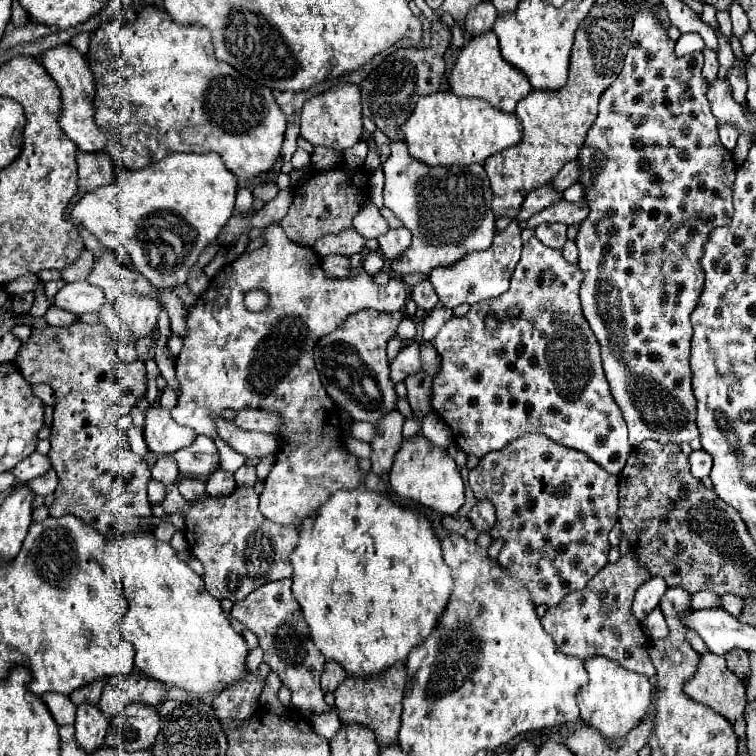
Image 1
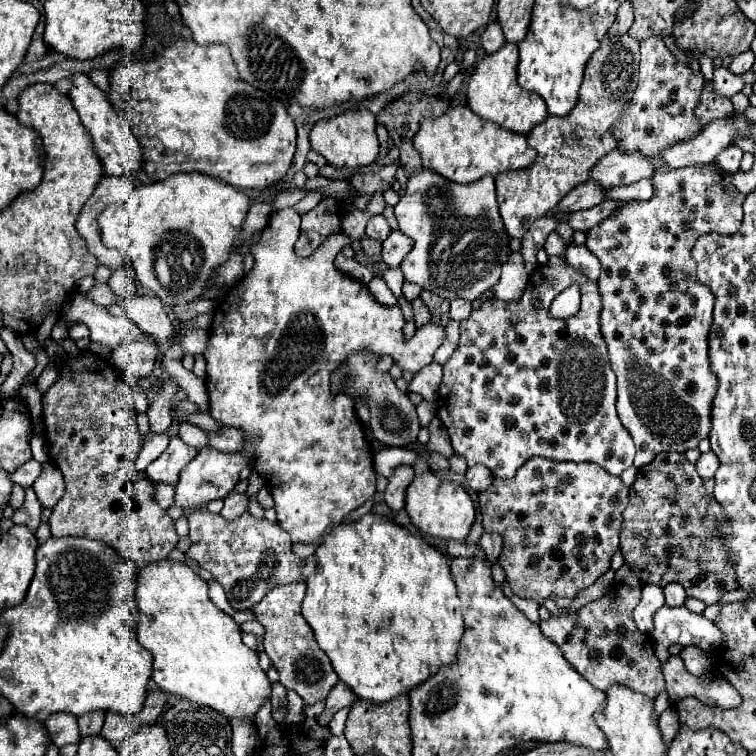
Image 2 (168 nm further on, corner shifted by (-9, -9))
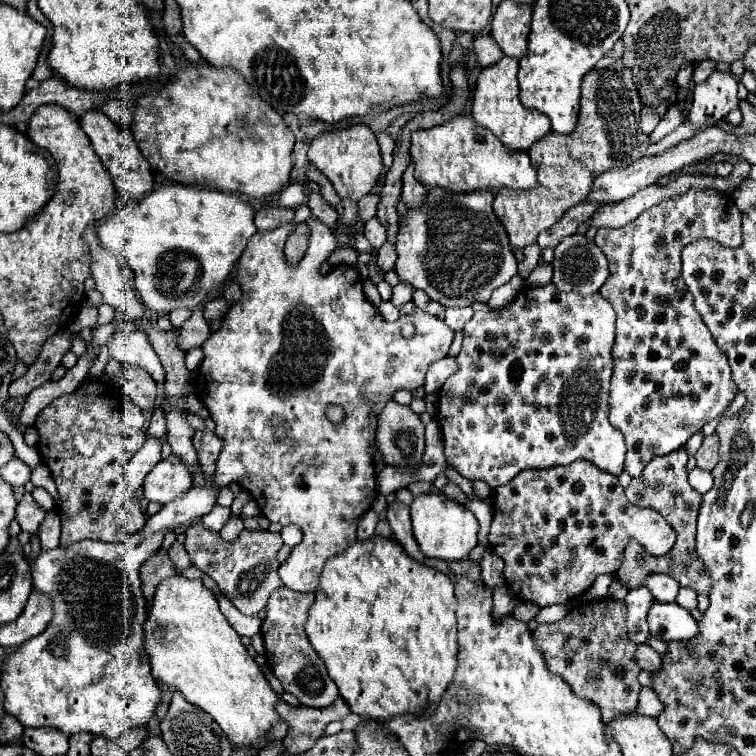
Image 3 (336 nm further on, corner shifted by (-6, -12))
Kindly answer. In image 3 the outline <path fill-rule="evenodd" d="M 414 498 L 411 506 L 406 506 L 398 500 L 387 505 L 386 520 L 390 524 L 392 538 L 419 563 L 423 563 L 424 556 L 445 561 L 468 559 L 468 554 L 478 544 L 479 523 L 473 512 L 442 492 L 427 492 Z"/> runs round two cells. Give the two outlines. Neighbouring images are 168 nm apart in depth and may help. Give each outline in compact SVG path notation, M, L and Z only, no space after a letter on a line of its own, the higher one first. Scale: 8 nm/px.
M427 492L414 498L410 506L410 519L413 537L422 555L431 559L445 559L445 561L468 559L468 554L478 544L479 523L473 512L442 492L439 494Z
M398 500L394 501L386 507L386 520L390 524L392 538L401 544L405 552L409 553L409 556L413 557L417 562L423 563L424 555L422 555L421 549L413 537L410 506L406 506L403 502L398 502Z

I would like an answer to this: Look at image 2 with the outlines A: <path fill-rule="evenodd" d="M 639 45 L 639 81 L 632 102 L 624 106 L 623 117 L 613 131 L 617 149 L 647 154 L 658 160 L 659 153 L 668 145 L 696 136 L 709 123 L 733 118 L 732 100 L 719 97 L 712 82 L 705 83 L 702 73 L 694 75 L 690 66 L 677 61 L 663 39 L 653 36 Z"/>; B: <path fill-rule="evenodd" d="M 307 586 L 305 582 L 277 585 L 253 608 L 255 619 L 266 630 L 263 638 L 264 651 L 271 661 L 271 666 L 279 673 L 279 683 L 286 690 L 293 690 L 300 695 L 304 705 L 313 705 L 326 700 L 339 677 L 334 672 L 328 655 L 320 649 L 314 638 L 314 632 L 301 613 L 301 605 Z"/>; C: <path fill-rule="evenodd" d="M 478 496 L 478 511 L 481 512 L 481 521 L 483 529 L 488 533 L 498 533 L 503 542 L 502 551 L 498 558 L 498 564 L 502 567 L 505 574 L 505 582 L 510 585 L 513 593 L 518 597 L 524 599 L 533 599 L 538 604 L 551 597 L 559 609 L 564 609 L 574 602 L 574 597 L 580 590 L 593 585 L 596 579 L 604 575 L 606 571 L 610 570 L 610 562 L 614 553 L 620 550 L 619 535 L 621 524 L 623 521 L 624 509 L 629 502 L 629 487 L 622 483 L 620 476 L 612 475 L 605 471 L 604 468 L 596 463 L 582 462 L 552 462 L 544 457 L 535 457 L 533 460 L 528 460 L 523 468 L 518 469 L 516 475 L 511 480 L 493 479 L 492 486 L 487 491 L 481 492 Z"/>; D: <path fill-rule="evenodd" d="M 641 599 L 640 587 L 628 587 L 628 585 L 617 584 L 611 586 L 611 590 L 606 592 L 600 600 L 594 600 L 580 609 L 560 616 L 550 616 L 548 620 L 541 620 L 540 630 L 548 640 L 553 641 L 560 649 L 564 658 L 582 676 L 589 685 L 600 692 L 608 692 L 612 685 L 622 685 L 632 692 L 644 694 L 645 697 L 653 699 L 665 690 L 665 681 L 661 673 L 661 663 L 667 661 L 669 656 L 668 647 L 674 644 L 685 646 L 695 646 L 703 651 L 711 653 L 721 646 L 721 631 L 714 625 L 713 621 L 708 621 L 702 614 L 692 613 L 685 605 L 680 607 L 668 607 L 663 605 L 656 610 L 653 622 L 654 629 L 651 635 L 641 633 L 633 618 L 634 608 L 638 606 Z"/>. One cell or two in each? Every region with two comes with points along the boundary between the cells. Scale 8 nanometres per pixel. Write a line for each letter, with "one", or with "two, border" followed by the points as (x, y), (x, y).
A: two, border (705, 83), (694, 109), (694, 116), (703, 125)
B: one
C: one
D: two, border (650, 635), (653, 653), (661, 662)

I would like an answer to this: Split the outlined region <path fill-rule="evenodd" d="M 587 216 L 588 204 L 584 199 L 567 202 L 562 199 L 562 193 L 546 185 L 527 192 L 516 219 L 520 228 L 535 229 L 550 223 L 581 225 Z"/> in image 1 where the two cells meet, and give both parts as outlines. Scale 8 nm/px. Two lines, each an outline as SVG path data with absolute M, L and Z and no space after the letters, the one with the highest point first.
M551 185L541 186L536 190L527 192L521 207L517 211L517 222L523 222L530 216L537 214L543 208L547 208L554 202L562 199L562 193L557 192Z
M559 199L547 208L543 208L529 219L520 222L522 229L535 229L537 226L550 223L562 223L566 226L581 225L588 216L588 204L584 199L578 202L567 202Z

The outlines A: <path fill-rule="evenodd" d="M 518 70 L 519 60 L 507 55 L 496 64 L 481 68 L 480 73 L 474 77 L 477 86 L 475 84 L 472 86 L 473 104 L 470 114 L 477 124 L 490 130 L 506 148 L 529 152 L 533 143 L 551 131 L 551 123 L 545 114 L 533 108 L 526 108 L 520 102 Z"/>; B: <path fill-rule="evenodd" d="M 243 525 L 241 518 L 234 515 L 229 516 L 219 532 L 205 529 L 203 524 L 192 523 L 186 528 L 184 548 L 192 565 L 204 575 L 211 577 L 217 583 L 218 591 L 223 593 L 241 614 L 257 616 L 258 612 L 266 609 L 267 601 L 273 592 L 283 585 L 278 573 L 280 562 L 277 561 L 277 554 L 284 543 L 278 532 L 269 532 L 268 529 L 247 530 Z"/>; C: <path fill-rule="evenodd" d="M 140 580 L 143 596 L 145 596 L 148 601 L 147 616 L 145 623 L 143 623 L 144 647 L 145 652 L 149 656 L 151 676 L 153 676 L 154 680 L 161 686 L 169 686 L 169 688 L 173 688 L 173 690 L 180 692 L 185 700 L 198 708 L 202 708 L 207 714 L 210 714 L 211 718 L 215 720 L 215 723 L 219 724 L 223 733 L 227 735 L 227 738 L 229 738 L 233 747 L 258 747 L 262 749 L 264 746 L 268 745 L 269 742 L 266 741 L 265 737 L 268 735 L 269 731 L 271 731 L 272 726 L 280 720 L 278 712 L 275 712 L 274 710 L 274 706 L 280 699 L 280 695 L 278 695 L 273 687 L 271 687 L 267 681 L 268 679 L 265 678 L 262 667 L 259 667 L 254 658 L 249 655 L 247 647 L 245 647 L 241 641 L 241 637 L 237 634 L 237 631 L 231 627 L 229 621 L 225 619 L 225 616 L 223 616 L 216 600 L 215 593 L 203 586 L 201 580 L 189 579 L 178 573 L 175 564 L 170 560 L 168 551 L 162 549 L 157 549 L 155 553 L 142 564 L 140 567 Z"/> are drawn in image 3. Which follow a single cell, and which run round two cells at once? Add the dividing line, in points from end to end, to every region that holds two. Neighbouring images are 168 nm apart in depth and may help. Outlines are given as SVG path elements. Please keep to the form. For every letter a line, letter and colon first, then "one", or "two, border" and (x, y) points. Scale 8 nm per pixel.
A: one
B: two, border (244, 529), (229, 540), (224, 539), (219, 532)
C: two, border (177, 572), (165, 577), (156, 586), (150, 601)

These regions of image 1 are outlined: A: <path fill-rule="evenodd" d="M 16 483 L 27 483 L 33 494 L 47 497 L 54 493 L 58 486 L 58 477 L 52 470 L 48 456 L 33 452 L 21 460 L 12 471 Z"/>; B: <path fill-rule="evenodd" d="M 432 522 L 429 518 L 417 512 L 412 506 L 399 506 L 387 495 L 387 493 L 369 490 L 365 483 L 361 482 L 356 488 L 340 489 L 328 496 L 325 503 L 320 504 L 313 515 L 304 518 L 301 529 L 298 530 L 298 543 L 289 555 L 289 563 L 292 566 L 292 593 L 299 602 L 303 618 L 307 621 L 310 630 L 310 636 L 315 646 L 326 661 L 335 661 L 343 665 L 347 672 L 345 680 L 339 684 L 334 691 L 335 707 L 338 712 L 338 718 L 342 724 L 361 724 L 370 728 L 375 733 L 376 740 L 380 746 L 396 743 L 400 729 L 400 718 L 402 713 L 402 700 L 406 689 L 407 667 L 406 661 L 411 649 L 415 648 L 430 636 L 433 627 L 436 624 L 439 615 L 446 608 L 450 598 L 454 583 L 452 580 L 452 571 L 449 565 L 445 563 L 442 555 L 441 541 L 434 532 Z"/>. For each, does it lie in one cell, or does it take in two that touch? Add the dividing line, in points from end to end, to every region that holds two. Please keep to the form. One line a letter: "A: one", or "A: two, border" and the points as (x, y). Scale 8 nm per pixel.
A: two, border (51, 469), (44, 475), (25, 482)
B: two, border (405, 662), (396, 661), (373, 675), (347, 675)

